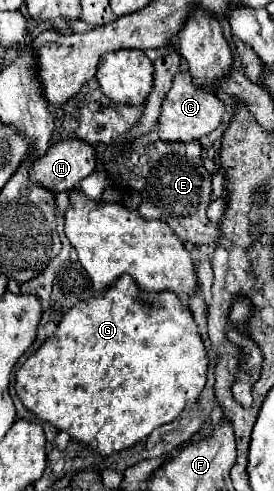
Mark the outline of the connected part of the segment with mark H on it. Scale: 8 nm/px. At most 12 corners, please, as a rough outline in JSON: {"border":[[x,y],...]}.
{"border":[[82,139],[50,147],[30,167],[32,183],[74,189],[96,169]]}

